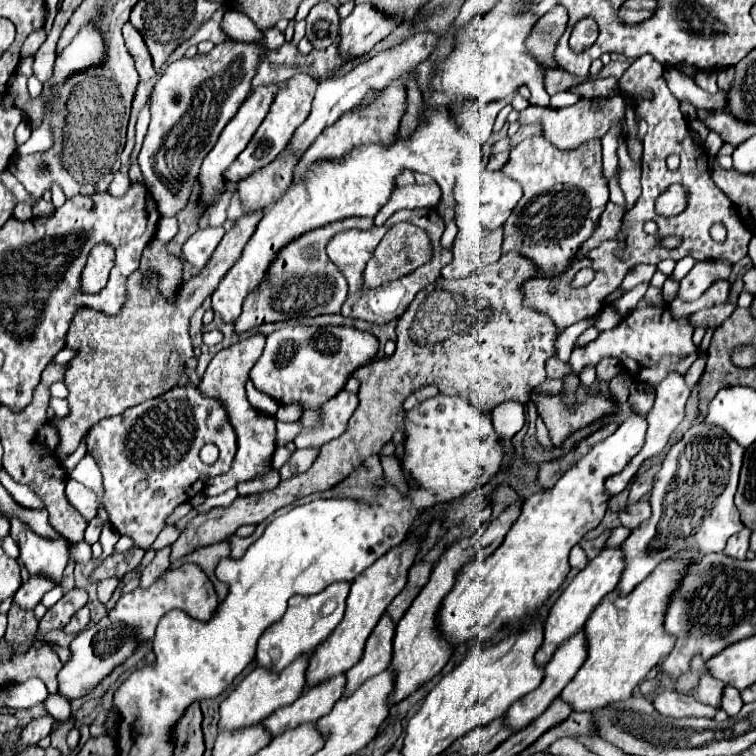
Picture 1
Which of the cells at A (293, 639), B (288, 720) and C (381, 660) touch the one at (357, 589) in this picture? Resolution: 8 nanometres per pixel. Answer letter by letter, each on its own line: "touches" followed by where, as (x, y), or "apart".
A: touches (338, 624)
B: touches (324, 681)
C: touches (365, 643)

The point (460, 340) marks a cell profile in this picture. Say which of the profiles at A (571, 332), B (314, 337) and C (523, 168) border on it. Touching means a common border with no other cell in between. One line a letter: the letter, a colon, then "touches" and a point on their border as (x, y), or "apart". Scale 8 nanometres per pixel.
A: touches (553, 343)
B: touches (361, 366)
C: touches (524, 257)

